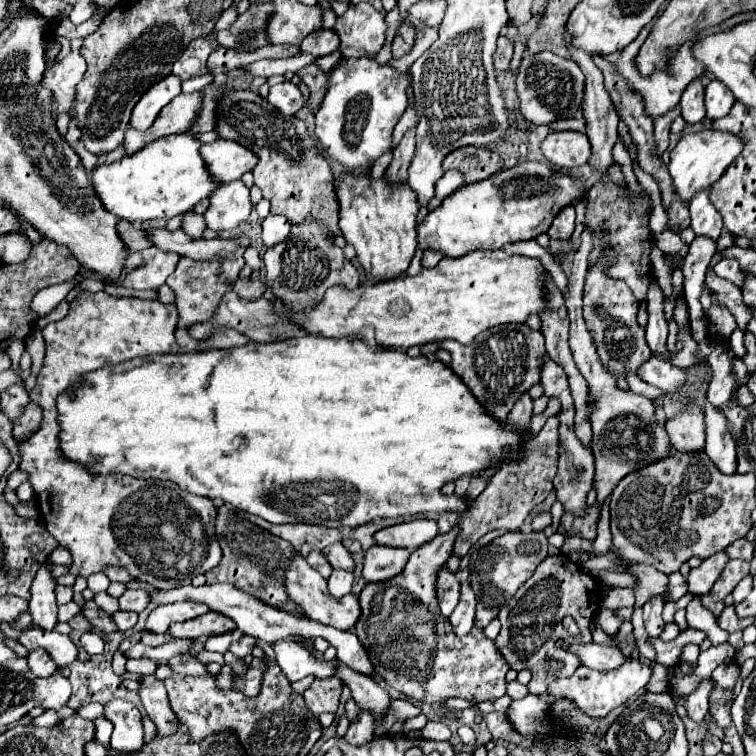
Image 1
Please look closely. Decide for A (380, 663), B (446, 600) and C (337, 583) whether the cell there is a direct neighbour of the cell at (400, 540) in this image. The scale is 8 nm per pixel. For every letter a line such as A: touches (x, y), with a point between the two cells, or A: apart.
A: touches (423, 544)
B: apart
C: apart

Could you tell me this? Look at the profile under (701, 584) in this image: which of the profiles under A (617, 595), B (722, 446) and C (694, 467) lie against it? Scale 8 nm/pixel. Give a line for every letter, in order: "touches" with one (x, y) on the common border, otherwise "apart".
A: apart
B: apart
C: touches (713, 554)

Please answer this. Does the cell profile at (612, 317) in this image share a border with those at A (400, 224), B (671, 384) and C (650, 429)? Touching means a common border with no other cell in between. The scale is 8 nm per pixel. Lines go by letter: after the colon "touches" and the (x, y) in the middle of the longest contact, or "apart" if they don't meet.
A: apart
B: touches (642, 362)
C: touches (592, 337)

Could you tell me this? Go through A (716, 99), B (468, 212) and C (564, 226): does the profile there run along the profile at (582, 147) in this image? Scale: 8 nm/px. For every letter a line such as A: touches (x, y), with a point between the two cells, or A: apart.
A: apart
B: touches (555, 169)
C: apart

